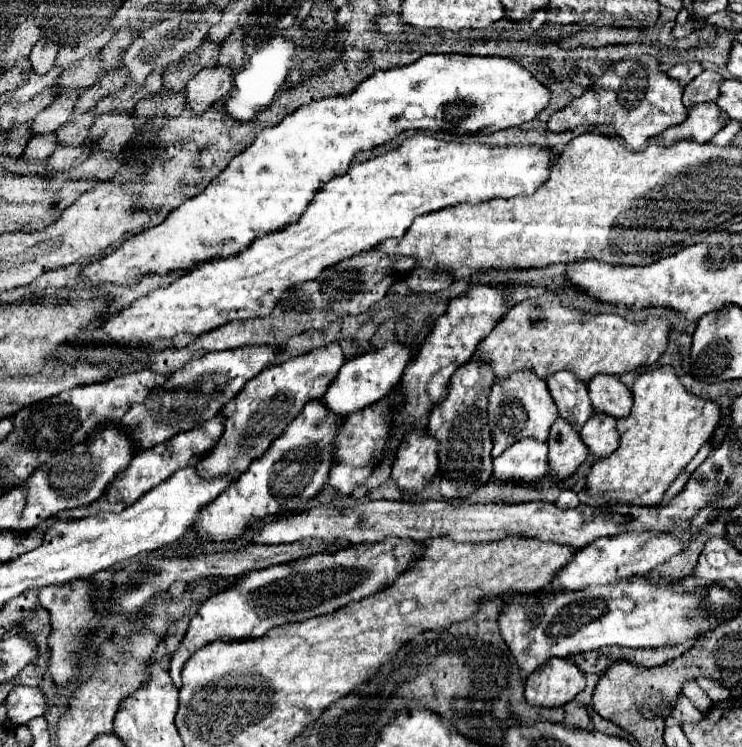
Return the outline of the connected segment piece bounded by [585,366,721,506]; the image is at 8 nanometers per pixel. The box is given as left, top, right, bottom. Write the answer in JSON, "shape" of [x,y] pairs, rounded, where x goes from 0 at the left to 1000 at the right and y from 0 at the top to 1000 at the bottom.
{"shape":[[[904,490],[861,501],[853,514],[850,554],[848,560],[832,562],[832,578],[837,584],[834,600],[799,621],[788,648],[794,664],[837,675],[885,677],[904,645],[931,618],[942,600],[958,589],[969,562],[969,544],[929,527]]]}

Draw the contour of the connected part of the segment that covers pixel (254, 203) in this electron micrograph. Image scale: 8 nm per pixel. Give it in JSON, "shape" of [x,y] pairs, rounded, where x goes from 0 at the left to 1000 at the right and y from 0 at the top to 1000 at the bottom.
{"shape":[[[573,72],[567,75],[562,83],[557,86],[549,86],[549,88],[532,88],[532,91],[524,91],[524,94],[505,94],[497,104],[492,104],[487,112],[478,115],[478,120],[473,126],[465,126],[465,129],[443,129],[443,131],[433,131],[433,134],[425,134],[425,137],[416,137],[416,139],[408,139],[403,142],[395,153],[387,153],[373,169],[368,171],[354,171],[344,190],[330,201],[325,203],[322,209],[317,209],[309,222],[268,260],[268,262],[260,262],[255,268],[249,268],[241,278],[230,281],[228,289],[214,300],[214,303],[206,303],[206,305],[198,305],[193,311],[187,311],[185,316],[177,316],[171,319],[158,335],[142,340],[139,345],[128,348],[128,351],[120,351],[112,356],[109,367],[106,367],[106,380],[104,380],[104,388],[128,388],[133,386],[136,380],[142,378],[150,378],[150,380],[163,380],[163,383],[179,383],[185,375],[195,372],[198,367],[230,367],[230,364],[252,364],[257,361],[263,353],[274,353],[274,351],[282,351],[287,345],[309,345],[314,340],[322,340],[327,337],[341,321],[346,321],[349,316],[357,316],[363,311],[373,311],[395,297],[400,297],[406,292],[406,286],[414,281],[416,270],[425,265],[425,260],[443,244],[449,241],[451,236],[462,236],[468,228],[470,228],[470,220],[473,214],[478,212],[481,203],[487,201],[503,201],[505,195],[513,195],[513,193],[522,193],[527,190],[530,185],[535,185],[540,177],[546,174],[578,174],[578,177],[592,177],[592,174],[600,174],[600,177],[608,177],[608,179],[640,179],[640,177],[648,177],[648,174],[656,174],[656,177],[670,177],[670,174],[681,174],[681,171],[691,171],[691,169],[699,169],[705,163],[713,163],[718,161],[743,134],[743,123],[726,112],[716,96],[710,96],[702,86],[697,86],[694,80],[683,80],[683,78],[670,78],[670,75],[621,75],[621,72]]]}

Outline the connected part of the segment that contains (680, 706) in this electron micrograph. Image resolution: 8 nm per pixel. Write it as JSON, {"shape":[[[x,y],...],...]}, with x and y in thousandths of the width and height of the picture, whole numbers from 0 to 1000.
{"shape":[[[915,932],[910,948],[907,948],[904,959],[896,964],[896,969],[899,972],[907,972],[907,969],[915,969],[915,972],[918,969],[942,969],[942,964],[945,964],[945,953],[931,942],[929,934]]]}

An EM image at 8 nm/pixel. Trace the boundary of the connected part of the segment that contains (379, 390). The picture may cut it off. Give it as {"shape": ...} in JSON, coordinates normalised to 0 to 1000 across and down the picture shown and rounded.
{"shape":[[[522,458],[513,469],[500,469],[476,482],[468,482],[465,490],[460,490],[460,498],[451,503],[449,514],[443,514],[441,525],[435,527],[433,541],[441,544],[457,560],[468,560],[470,554],[500,544],[503,538],[519,533],[527,525],[527,519],[535,511],[540,511],[540,495],[554,485],[554,479],[557,479],[554,466]]]}

